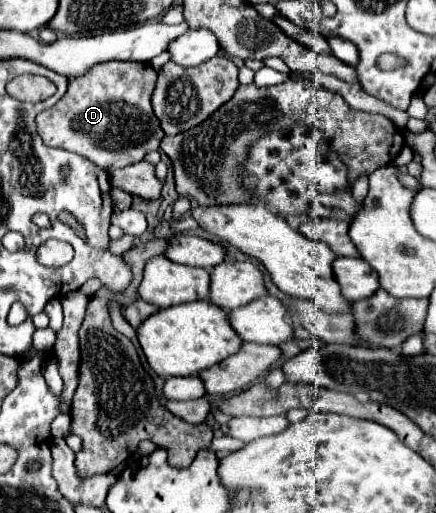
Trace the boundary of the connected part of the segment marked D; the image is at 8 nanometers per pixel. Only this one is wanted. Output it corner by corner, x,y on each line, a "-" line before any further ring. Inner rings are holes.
98,63
84,75
68,79
64,97
38,115
38,133
46,145
80,153
106,171
134,165
142,161
146,153
156,151
164,137
150,105
154,83
156,71
150,63

